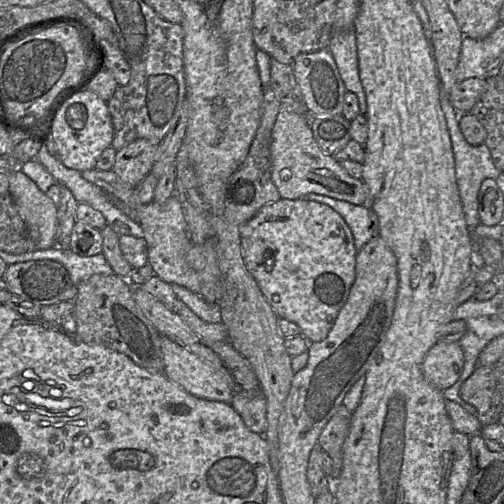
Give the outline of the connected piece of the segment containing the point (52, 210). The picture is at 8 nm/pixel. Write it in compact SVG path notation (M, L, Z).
M9 171L9 191L36 250L55 246L57 205L22 171Z

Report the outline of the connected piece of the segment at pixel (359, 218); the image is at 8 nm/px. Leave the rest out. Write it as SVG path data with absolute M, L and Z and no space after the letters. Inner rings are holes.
M308 194L302 198L326 204L338 212L352 232L357 251L373 238L374 232L371 229L370 209L368 207L320 194Z

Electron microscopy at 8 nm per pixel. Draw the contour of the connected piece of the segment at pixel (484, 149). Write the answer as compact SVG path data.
M449 98L440 99L440 105L445 116L446 125L451 140L455 161L456 181L463 206L464 216L467 226L469 227L470 231L472 231L481 223L478 213L478 192L481 183L486 178L492 178L496 180L501 171L495 167L491 153L485 143L478 146L473 146L465 140L459 126L460 114L452 106Z

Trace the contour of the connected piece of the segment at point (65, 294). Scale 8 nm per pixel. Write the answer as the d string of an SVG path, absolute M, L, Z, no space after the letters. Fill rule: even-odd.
M51 259L8 265L2 279L12 294L40 307L73 301L77 292L67 269Z

